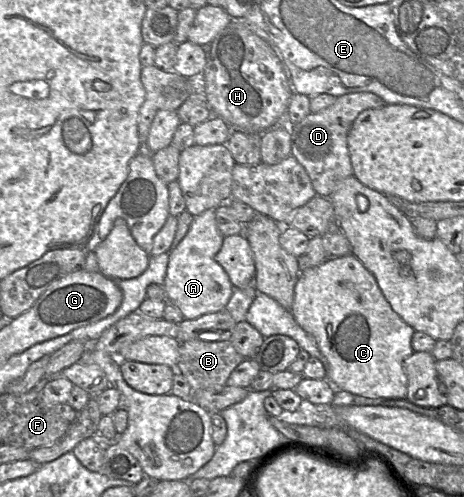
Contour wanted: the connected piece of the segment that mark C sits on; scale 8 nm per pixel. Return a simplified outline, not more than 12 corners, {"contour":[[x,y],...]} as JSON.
{"contour":[[353,254],[291,313],[334,388],[406,399],[415,330]]}

